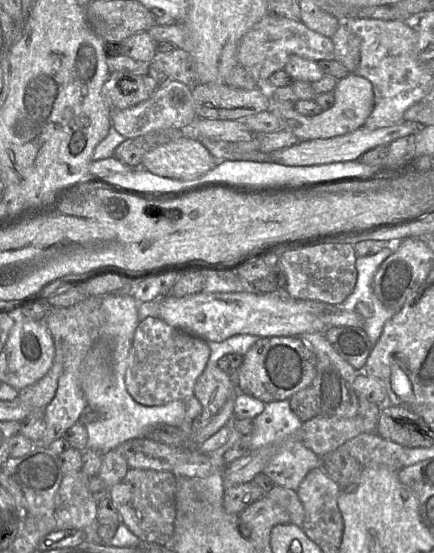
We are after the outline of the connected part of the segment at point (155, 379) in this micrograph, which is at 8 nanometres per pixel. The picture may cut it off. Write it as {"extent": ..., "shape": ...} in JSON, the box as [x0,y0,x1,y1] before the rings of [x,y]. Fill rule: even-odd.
{"extent":[126,317,209,406],"shape":[[[147,317],[138,324],[128,356],[126,389],[137,403],[162,406],[194,396],[194,387],[209,359],[207,342],[176,329],[160,318]]]}

